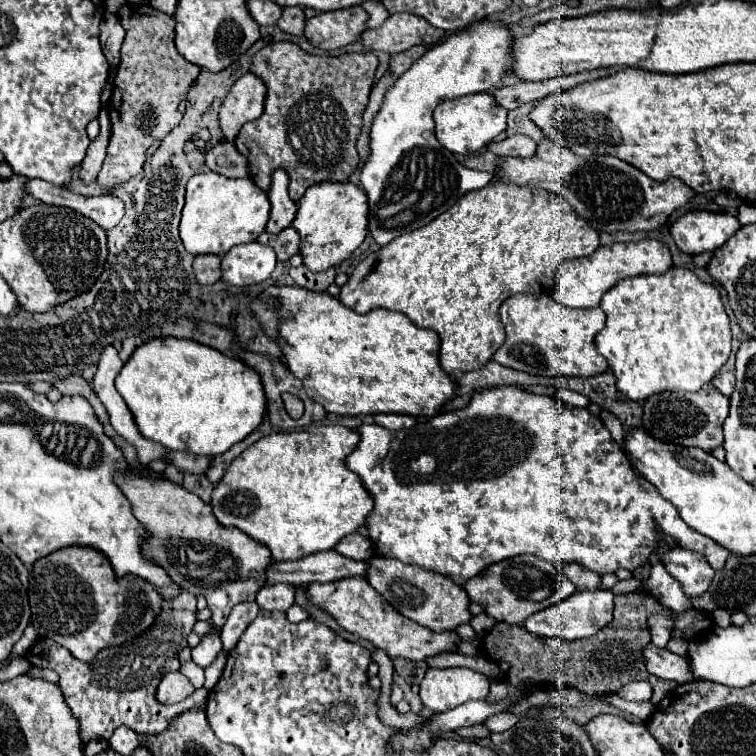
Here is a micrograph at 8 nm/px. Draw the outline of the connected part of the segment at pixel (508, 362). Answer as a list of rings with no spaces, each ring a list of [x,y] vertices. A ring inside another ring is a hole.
[[[520,293],[502,303],[500,321],[506,329],[506,341],[492,359],[504,367],[542,377],[590,377],[608,369],[608,361],[594,347],[594,337],[606,323],[606,313],[600,307],[570,309],[544,293]]]

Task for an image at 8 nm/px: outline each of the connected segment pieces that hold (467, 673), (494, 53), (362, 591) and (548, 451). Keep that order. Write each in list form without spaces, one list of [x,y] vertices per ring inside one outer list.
[[[464,667],[428,669],[420,683],[422,705],[434,713],[454,709],[470,699],[486,699],[490,679],[484,673]]]
[[[476,21],[466,31],[460,31],[440,45],[430,47],[396,83],[394,89],[390,89],[384,97],[384,105],[376,115],[376,121],[372,125],[372,141],[370,141],[370,157],[362,167],[362,189],[368,195],[370,203],[370,235],[376,239],[378,245],[388,245],[394,237],[404,235],[408,231],[416,231],[448,211],[460,197],[464,197],[470,191],[476,191],[480,187],[486,187],[492,181],[492,173],[482,173],[474,169],[466,169],[460,165],[448,149],[440,147],[434,135],[434,121],[432,111],[438,103],[446,99],[456,99],[472,93],[482,91],[494,91],[496,87],[502,87],[502,79],[512,73],[514,59],[512,59],[512,41],[514,35],[506,21]]]
[[[346,577],[330,583],[308,583],[304,591],[308,601],[332,615],[342,629],[358,635],[360,639],[370,641],[376,649],[382,649],[392,659],[404,657],[412,661],[422,661],[442,651],[454,651],[454,645],[460,641],[456,633],[436,635],[426,627],[412,623],[406,617],[400,617],[400,613],[396,613],[396,609],[388,601],[384,601],[364,577]]]
[[[498,385],[498,387],[488,387],[482,391],[476,391],[466,407],[456,409],[456,411],[448,411],[448,413],[442,413],[436,417],[420,419],[412,429],[402,429],[402,431],[392,433],[380,425],[362,425],[358,429],[358,433],[360,433],[360,443],[358,443],[356,451],[352,455],[348,455],[348,469],[360,475],[366,489],[374,497],[374,513],[370,513],[366,527],[370,531],[370,539],[376,547],[376,553],[386,559],[398,559],[406,565],[418,565],[422,569],[440,573],[440,575],[452,579],[456,585],[462,585],[462,581],[474,577],[476,573],[480,573],[488,565],[516,557],[516,555],[536,555],[552,565],[580,563],[582,567],[596,571],[598,575],[614,573],[616,569],[634,571],[634,569],[650,563],[650,555],[658,551],[662,535],[670,537],[682,549],[690,549],[690,551],[704,555],[706,561],[710,563],[710,567],[716,571],[720,571],[724,567],[726,559],[732,555],[732,551],[728,551],[726,547],[716,545],[716,541],[690,529],[682,521],[682,517],[678,515],[676,507],[670,501],[666,501],[650,481],[646,481],[644,477],[634,473],[622,447],[612,439],[608,429],[604,429],[604,423],[598,417],[594,417],[588,409],[570,407],[554,397],[528,393],[526,389],[522,389],[518,385]]]

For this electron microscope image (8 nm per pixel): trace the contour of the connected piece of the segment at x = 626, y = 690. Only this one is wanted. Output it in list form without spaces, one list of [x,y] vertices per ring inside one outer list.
[[[646,681],[638,683],[628,683],[618,691],[618,697],[624,701],[650,701],[652,697],[652,687]]]

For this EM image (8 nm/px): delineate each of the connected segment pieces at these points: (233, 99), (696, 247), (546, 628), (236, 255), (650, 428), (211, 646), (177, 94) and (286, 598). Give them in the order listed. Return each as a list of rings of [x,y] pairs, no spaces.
[[[246,73],[232,85],[220,109],[220,125],[226,141],[234,141],[238,129],[244,123],[258,119],[262,115],[266,91],[266,83],[258,75],[254,77],[254,73]]]
[[[688,211],[670,225],[670,235],[680,251],[698,255],[716,251],[738,229],[740,221],[730,213]]]
[[[596,589],[596,591],[576,591],[572,597],[540,611],[534,613],[524,621],[526,631],[538,635],[538,637],[560,637],[560,639],[584,639],[594,635],[600,627],[604,627],[612,619],[612,607],[614,607],[614,593],[606,589]]]
[[[258,241],[236,245],[222,257],[222,279],[236,287],[256,285],[272,275],[274,265],[276,255],[272,247]]]
[[[704,385],[704,389],[696,393],[658,393],[648,397],[644,403],[644,417],[642,427],[656,439],[680,443],[686,447],[700,447],[712,453],[716,447],[724,443],[722,423],[728,417],[728,397],[714,389],[714,385]]]
[[[220,633],[206,635],[200,639],[198,647],[192,649],[192,661],[200,667],[208,667],[212,661],[216,661],[216,655],[222,651],[222,641]]]
[[[124,5],[118,13],[122,27],[126,29],[126,39],[122,43],[122,57],[120,65],[114,77],[114,93],[120,93],[120,117],[110,115],[112,121],[112,133],[108,143],[108,153],[102,165],[102,171],[98,173],[98,185],[104,189],[114,189],[124,185],[128,179],[138,175],[146,163],[146,159],[158,149],[160,141],[170,133],[172,127],[176,127],[184,115],[188,89],[192,81],[196,81],[200,69],[180,57],[180,53],[174,47],[174,17],[168,17],[150,5]]]
[[[280,583],[280,585],[270,585],[262,587],[256,595],[256,603],[264,611],[286,611],[294,603],[294,585]]]

